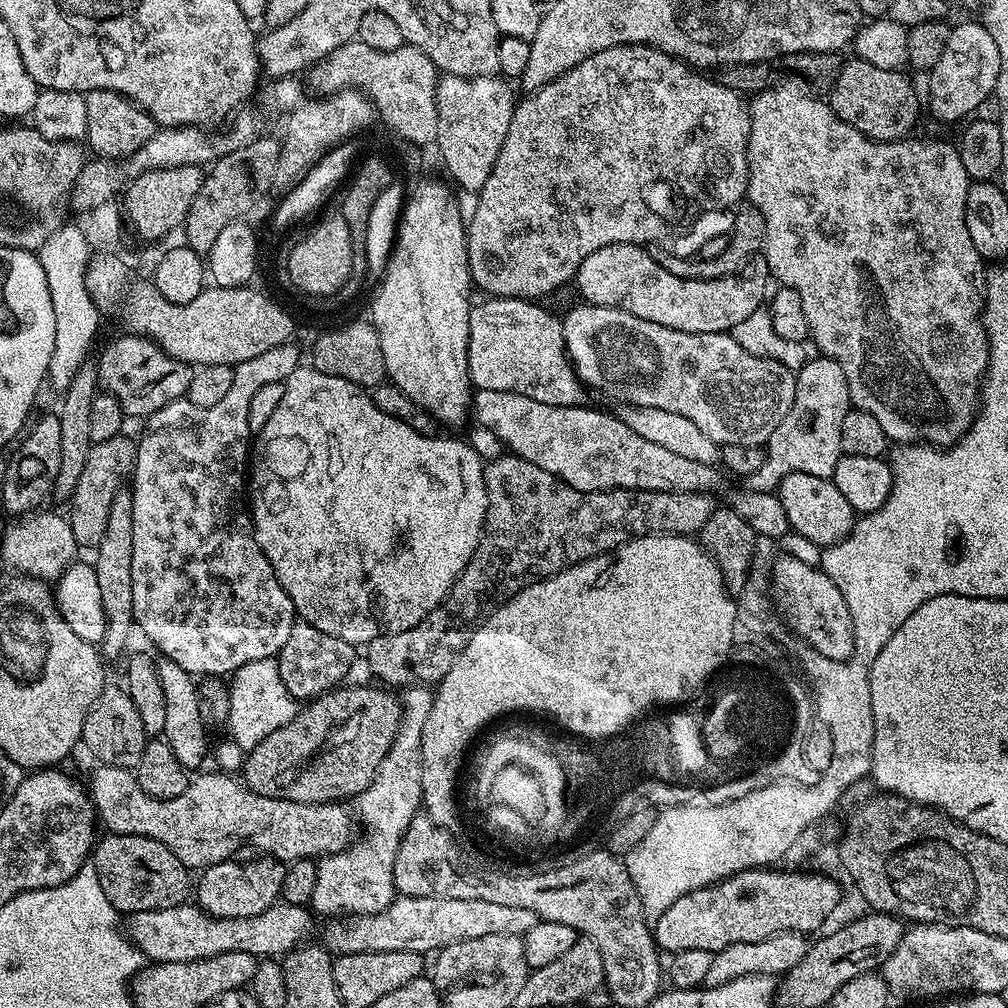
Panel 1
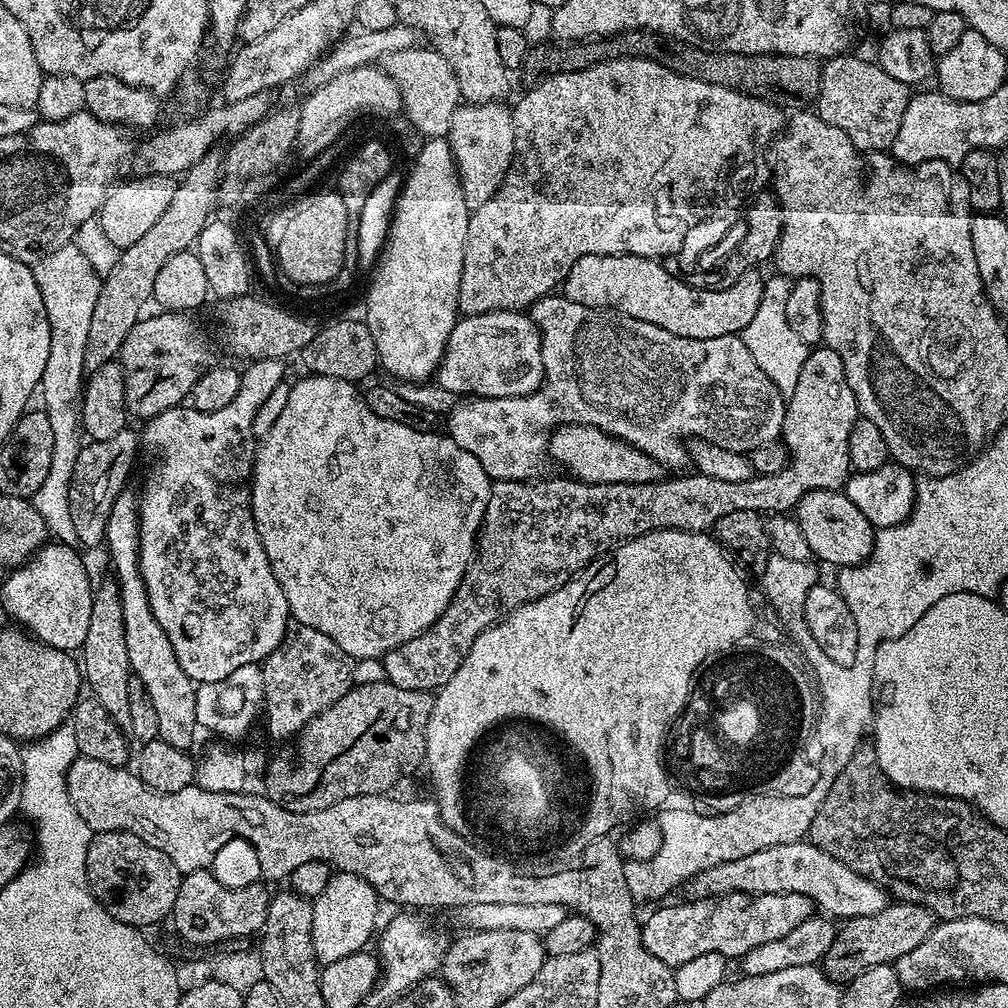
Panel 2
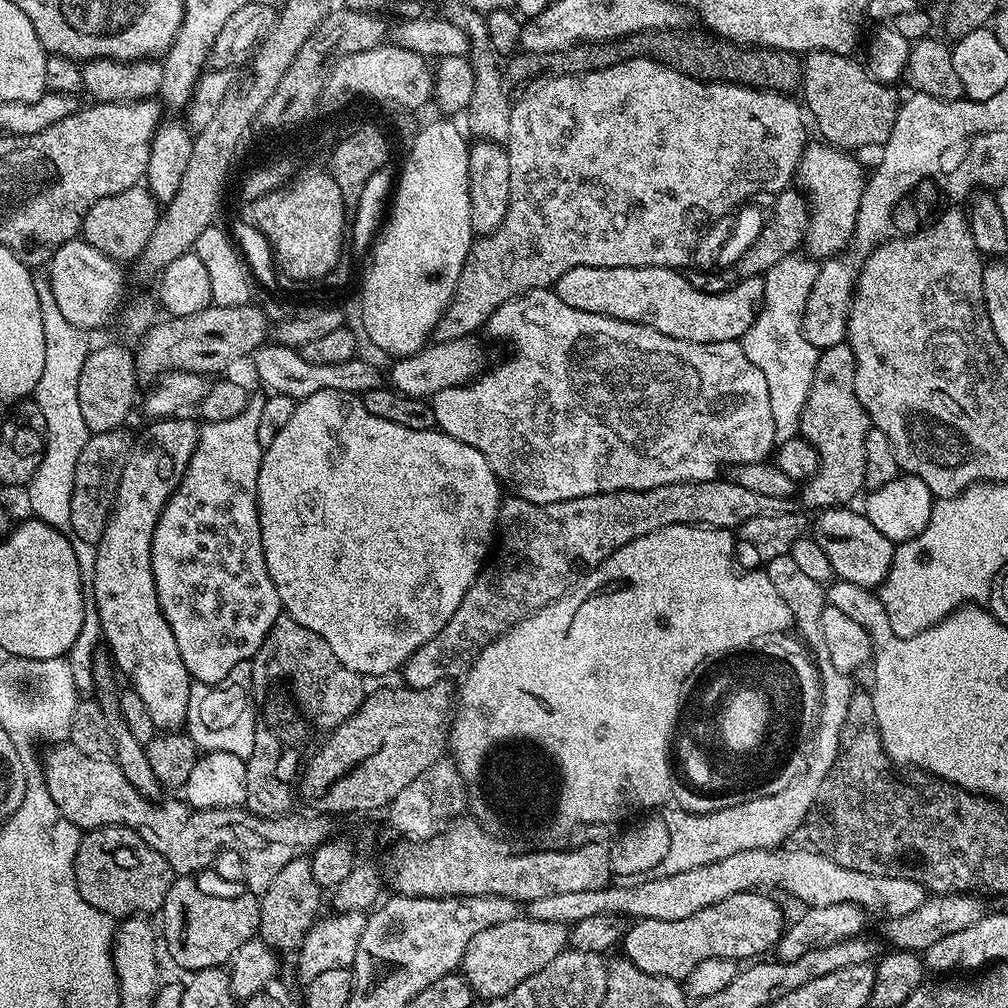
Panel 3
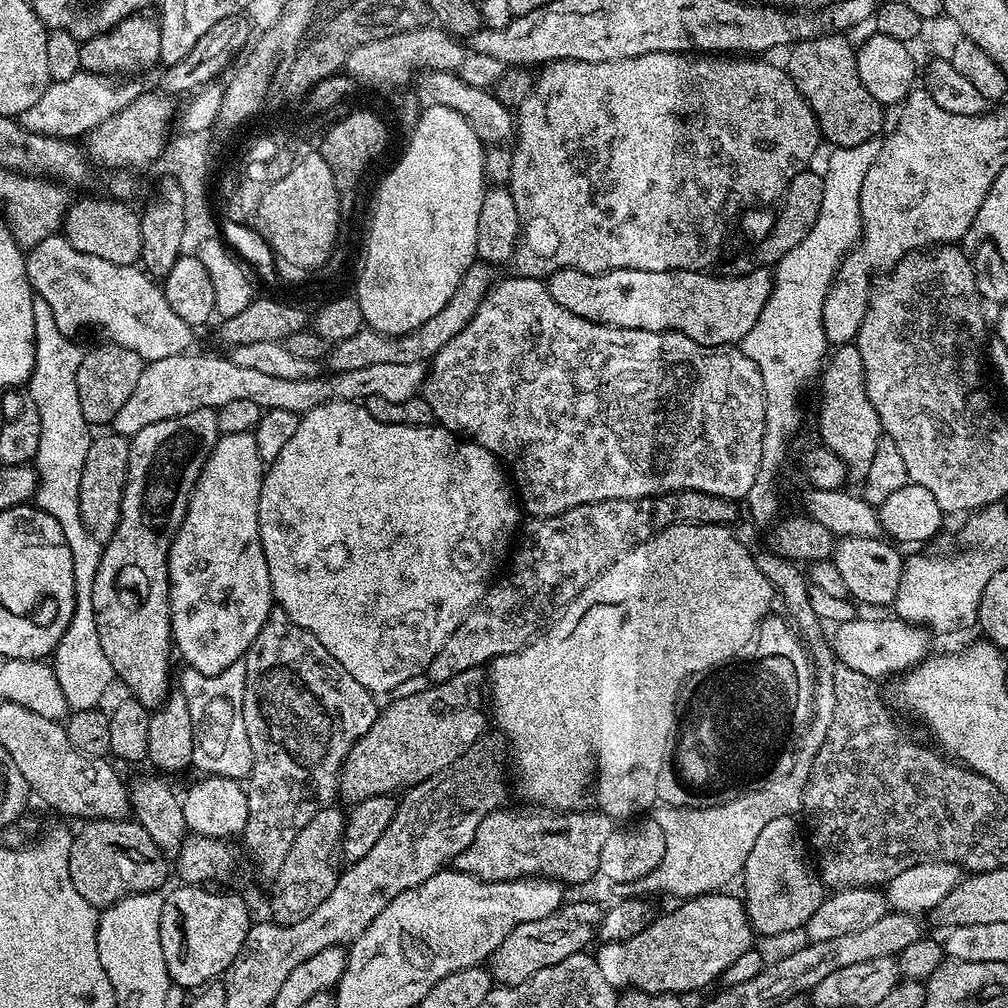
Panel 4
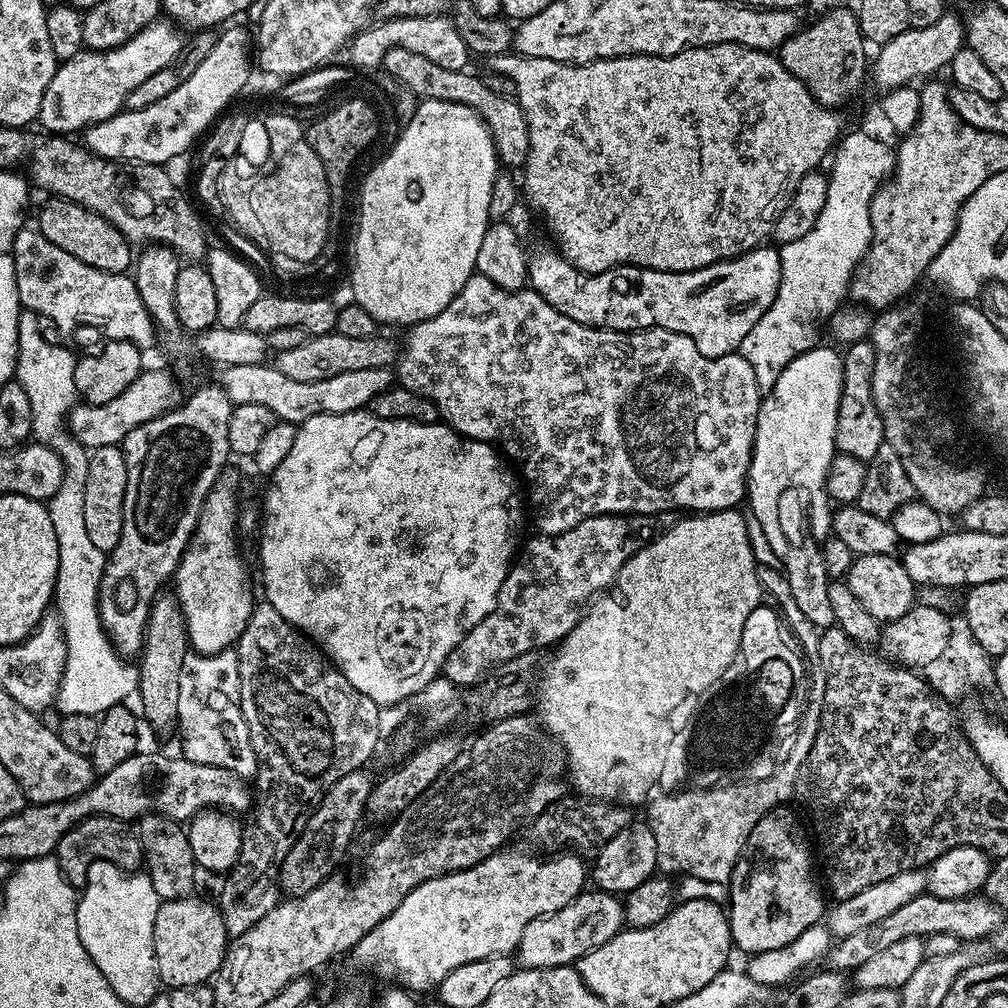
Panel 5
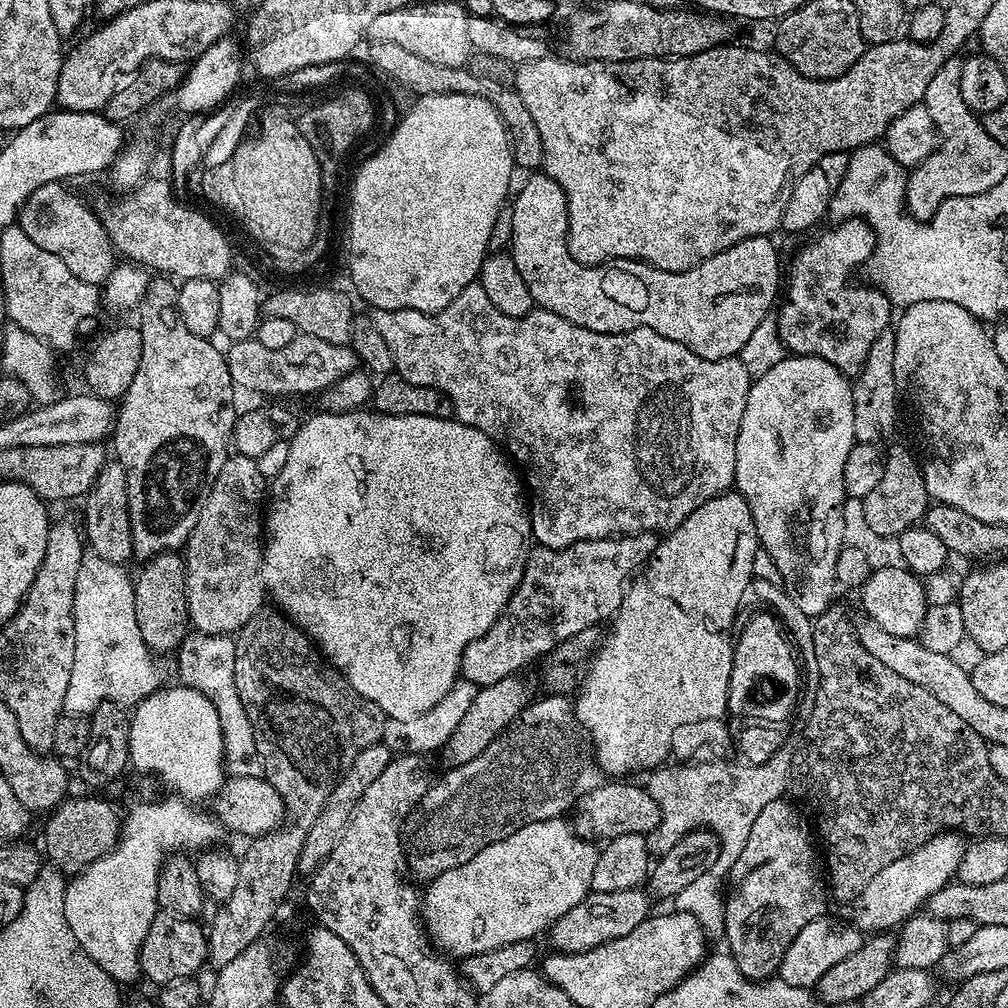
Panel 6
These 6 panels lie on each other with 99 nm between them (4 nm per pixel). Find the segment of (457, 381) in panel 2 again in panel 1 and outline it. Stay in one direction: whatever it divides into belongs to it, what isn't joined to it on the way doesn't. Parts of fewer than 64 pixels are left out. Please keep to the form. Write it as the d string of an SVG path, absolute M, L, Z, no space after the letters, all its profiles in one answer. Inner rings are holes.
M484 298L484 301L481 302L480 305L469 307L468 310L468 349L466 350L466 362L468 363L468 383L471 385L473 389L480 390L498 390L498 391L512 391L514 394L522 394L527 396L528 398L534 398L534 402L546 402L547 404L563 404L565 406L572 406L577 403L576 400L580 396L580 388L582 389L581 381L578 379L576 373L573 371L572 365L569 363L568 357L565 355L565 347L564 347L564 338L563 338L563 330L561 328L561 321L559 319L552 317L550 313L547 312L546 309L543 308L543 303L533 302L531 300L518 300L515 298Z

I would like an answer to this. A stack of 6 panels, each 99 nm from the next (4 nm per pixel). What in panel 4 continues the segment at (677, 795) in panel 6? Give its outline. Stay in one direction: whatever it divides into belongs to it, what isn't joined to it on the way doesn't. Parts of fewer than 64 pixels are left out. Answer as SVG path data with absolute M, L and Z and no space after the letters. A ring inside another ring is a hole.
M834 694L824 695L823 702L819 703L820 709L813 714L817 729L811 727L809 740L797 754L796 772L793 776L788 774L788 780L778 778L762 786L762 790L747 792L730 802L709 808L657 807L654 818L658 826L662 826L662 834L666 834L666 854L662 854L662 862L658 862L650 874L629 884L619 885L619 895L624 898L640 898L652 894L648 892L666 892L680 896L676 898L706 896L709 892L723 889L723 884L730 883L735 876L737 879L743 873L746 858L765 825L774 818L791 816L801 811L804 788L808 784L808 775L814 766L821 739L826 734L833 706Z

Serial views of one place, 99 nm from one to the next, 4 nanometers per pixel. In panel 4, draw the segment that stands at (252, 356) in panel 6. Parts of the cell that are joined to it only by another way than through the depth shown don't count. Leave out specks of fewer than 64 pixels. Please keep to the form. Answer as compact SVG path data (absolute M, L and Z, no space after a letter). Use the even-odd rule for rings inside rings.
M474 262L466 270L458 290L454 290L454 294L450 294L450 302L446 302L446 306L442 306L442 310L438 310L438 314L434 314L434 318L426 318L426 322L422 322L404 336L382 334L366 326L351 338L342 338L342 342L331 345L328 349L327 371L335 374L346 370L362 370L362 366L375 366L381 362L424 364L431 361L436 352L442 350L442 346L446 346L446 342L450 342L450 338L454 338L454 334L458 334L458 330L462 330L466 326L466 322L470 322L470 318L474 318L482 298L494 283L492 272L493 269L489 265L483 262Z

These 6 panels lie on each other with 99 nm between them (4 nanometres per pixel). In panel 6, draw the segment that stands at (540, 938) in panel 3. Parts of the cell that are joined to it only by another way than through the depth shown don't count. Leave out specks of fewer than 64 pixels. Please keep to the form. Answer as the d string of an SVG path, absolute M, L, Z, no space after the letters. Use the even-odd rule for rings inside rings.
M643 887L630 890L614 890L613 892L588 893L578 906L573 906L553 922L550 929L553 949L556 952L585 952L594 950L606 942L614 942L614 938L622 938L622 934L630 934L632 930L650 915L648 909L650 897Z

